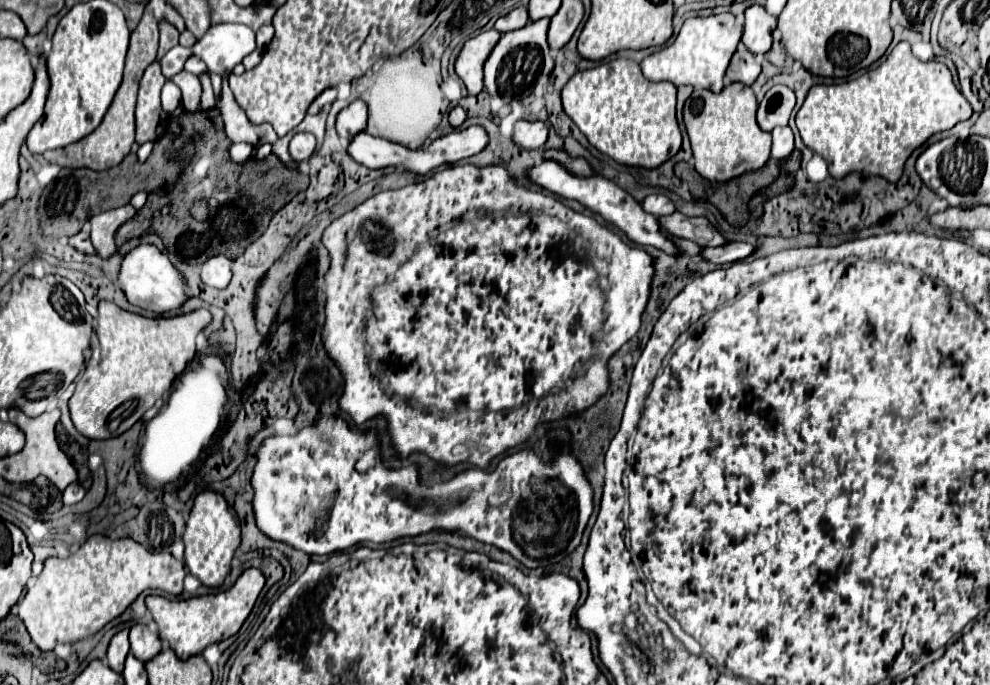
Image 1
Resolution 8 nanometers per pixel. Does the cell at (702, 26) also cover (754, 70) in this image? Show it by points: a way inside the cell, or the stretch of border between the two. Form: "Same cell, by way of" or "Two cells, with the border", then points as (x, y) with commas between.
Two cells, with the border (727, 81), (725, 74), (728, 65), (730, 64), (732, 55), (734, 55), (734, 53), (736, 52), (737, 46), (741, 42)

